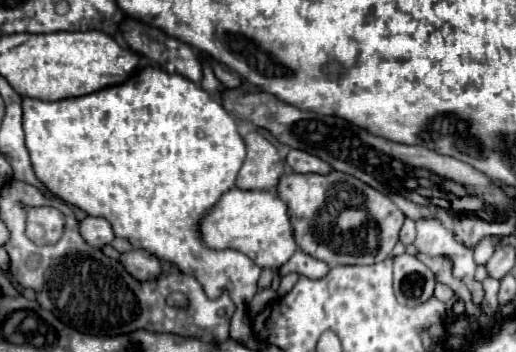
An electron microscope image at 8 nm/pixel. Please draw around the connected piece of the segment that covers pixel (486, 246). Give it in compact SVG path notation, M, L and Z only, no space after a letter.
M486 237L484 241L480 241L480 243L476 245L476 249L474 249L474 259L476 259L476 263L478 263L478 265L484 265L484 263L492 257L496 245L500 245L500 239L496 239L496 237Z

